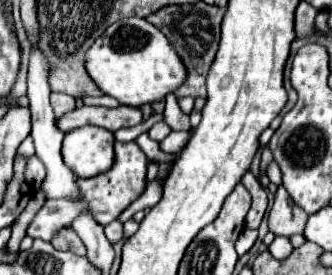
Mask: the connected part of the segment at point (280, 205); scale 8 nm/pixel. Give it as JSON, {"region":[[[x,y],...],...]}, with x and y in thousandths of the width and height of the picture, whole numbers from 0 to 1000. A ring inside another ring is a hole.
{"region":[[[837,680],[831,724],[825,724],[825,753],[813,760],[807,782],[807,825],[813,840],[825,840],[831,862],[855,855],[892,855],[892,847],[916,847],[916,818],[928,804],[928,782],[886,745],[886,731],[867,716],[867,695],[855,680]]]}

